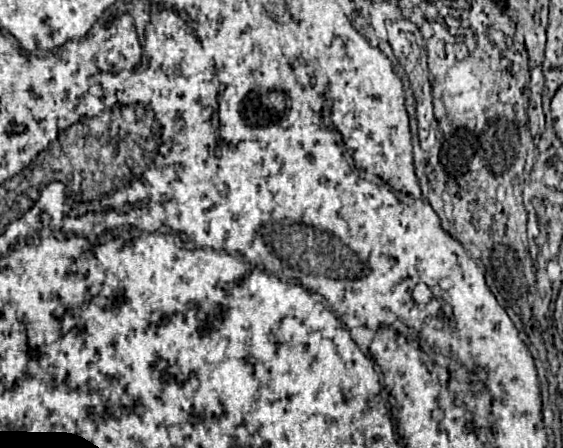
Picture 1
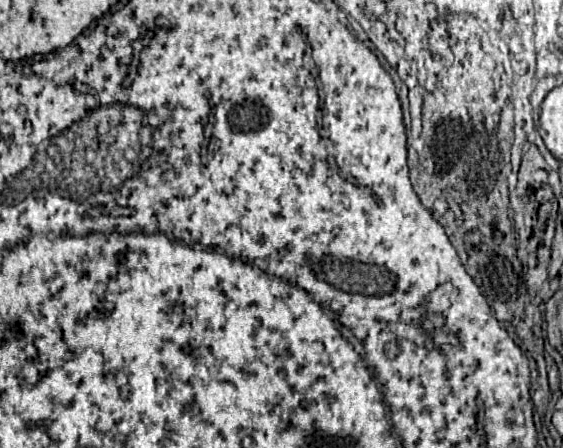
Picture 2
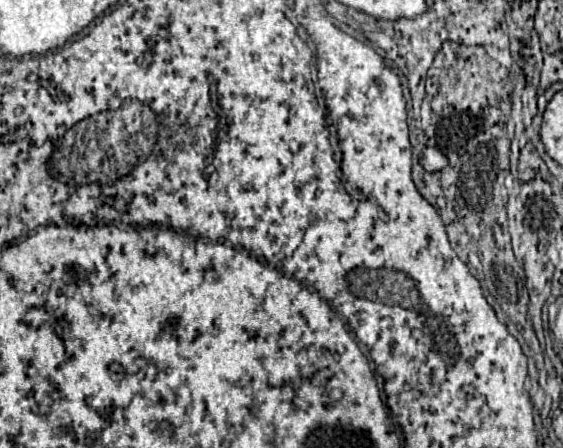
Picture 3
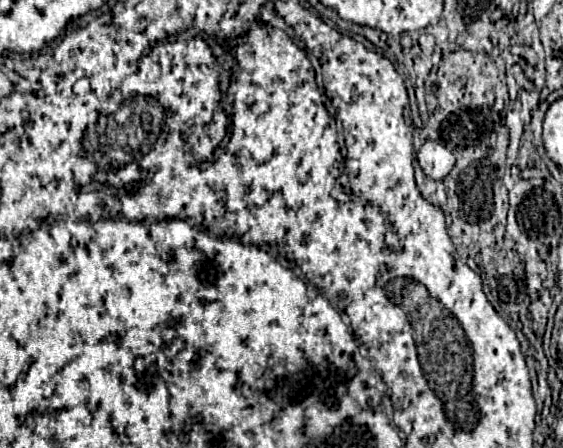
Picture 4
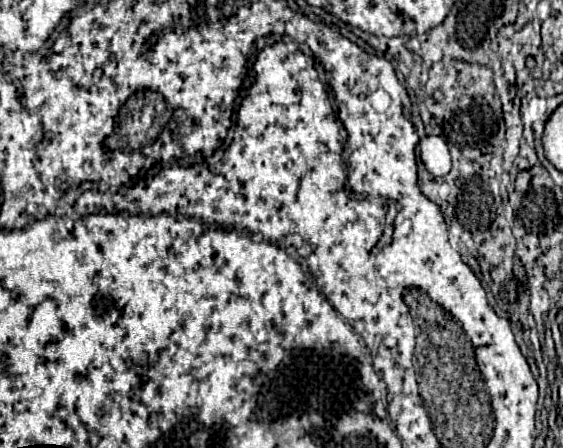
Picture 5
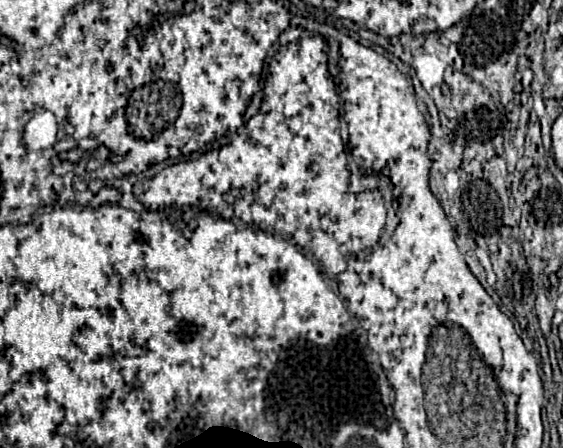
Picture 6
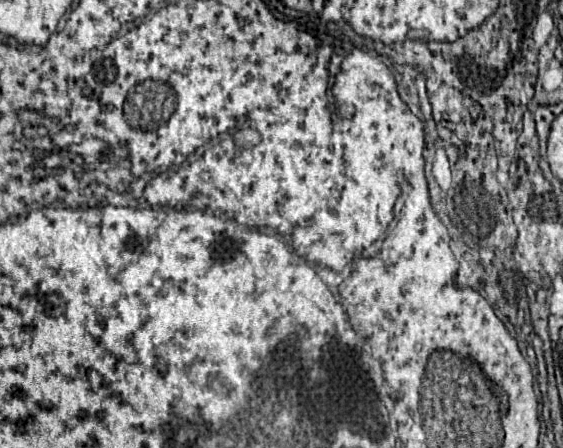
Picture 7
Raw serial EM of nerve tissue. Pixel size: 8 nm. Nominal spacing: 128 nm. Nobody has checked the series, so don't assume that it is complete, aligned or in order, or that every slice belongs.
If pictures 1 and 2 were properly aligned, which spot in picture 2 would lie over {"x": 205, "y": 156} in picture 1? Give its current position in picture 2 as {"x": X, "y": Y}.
{"x": 193, "y": 163}

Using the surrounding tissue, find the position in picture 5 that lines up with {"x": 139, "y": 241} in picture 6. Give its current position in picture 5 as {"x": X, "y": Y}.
{"x": 133, "y": 244}

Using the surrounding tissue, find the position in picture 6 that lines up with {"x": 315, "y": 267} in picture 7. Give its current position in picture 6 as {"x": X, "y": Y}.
{"x": 321, "y": 265}

